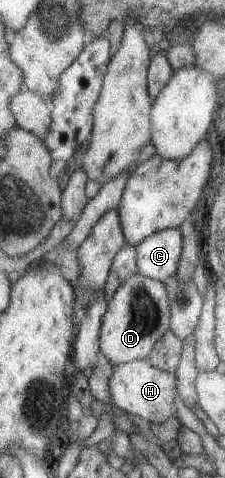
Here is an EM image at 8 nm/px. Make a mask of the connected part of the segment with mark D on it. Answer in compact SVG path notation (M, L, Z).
M136 273L109 302L101 324L101 352L115 366L147 359L158 340L171 329L171 308L166 282Z

